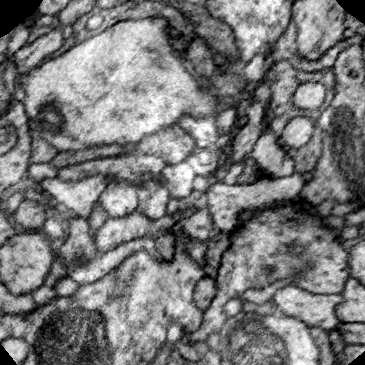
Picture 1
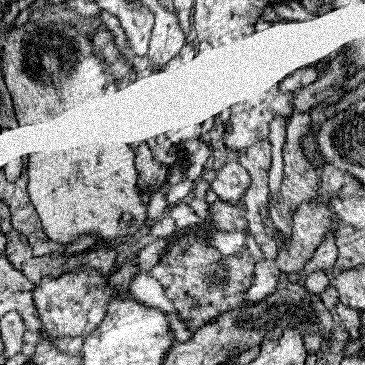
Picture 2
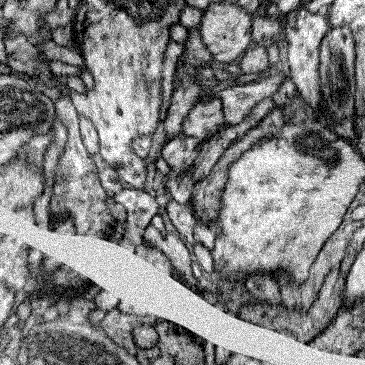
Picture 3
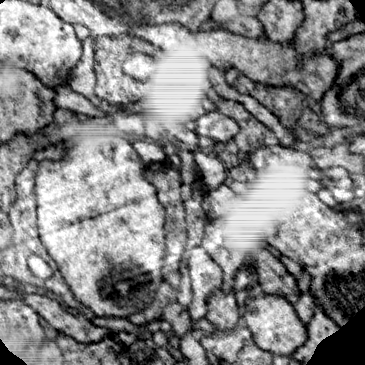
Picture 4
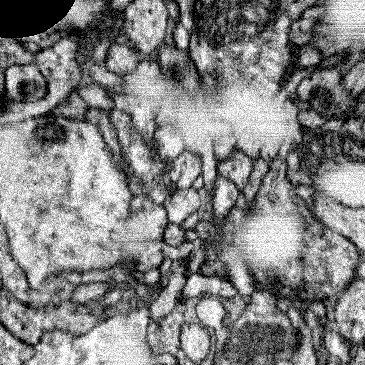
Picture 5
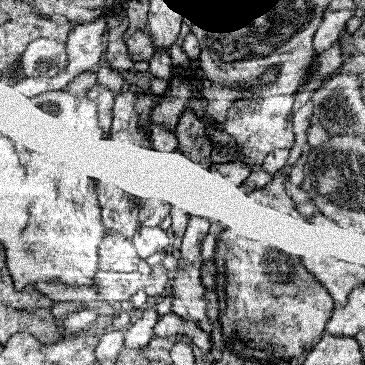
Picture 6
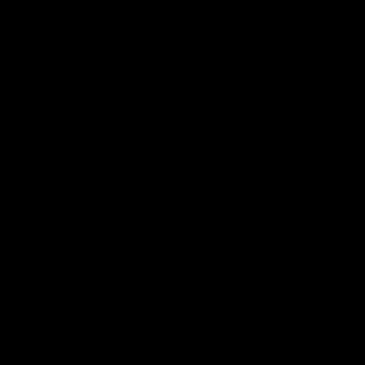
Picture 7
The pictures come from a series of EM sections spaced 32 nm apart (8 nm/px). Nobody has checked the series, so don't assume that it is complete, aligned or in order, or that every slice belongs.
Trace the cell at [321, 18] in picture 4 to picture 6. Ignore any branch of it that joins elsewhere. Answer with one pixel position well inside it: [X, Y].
[341, 277]

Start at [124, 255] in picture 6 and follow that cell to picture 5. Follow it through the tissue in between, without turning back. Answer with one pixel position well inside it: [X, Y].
[149, 221]

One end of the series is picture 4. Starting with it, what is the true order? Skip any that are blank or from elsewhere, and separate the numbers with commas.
4, 2, 3, 1, 5, 6

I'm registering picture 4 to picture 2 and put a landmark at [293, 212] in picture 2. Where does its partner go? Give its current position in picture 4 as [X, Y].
[251, 78]

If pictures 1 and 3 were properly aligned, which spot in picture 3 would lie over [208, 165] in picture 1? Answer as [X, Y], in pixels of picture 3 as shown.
[178, 216]

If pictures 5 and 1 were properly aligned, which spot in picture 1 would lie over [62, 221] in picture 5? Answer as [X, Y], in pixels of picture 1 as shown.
[126, 76]

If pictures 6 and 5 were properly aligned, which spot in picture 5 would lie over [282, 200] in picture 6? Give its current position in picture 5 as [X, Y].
[283, 187]

